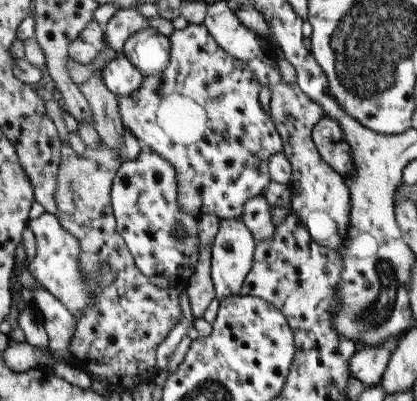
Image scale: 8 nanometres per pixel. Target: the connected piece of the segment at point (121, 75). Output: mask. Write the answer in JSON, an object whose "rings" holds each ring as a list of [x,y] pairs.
{"rings":[[[124,56],[107,61],[101,68],[101,76],[108,91],[115,96],[130,95],[140,87],[144,78]]]}

